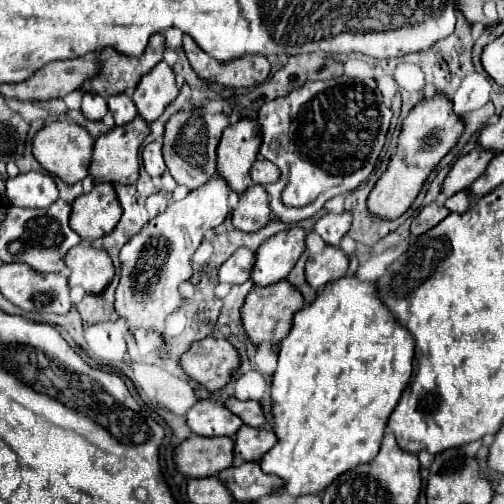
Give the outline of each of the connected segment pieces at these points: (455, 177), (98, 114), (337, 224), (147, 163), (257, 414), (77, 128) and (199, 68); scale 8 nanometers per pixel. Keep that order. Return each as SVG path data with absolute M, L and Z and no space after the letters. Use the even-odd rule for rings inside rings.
M474 148L466 156L458 158L456 164L452 164L448 178L444 178L444 186L440 186L440 192L444 196L452 196L464 188L468 188L488 166L494 152L486 152L480 148Z
M84 92L84 98L82 98L82 114L88 118L88 120L102 120L104 114L106 114L108 106L106 106L106 100L100 98L98 94L92 94L92 92Z
M322 214L314 224L314 232L322 236L322 240L330 246L340 246L342 236L348 232L352 216L344 214Z
M152 142L142 152L144 168L152 178L160 178L166 172L166 162L162 158L162 142Z
M226 400L224 406L228 406L228 410L232 410L232 414L236 414L246 426L252 426L252 428L258 428L264 424L264 414L262 414L262 408L256 400Z
M54 120L46 122L42 130L36 132L32 138L32 154L40 162L44 170L48 170L52 176L60 178L66 184L82 182L88 176L88 168L92 162L92 150L94 150L94 138L88 134L86 128L74 122L66 120Z
M184 34L184 52L194 72L206 82L220 82L234 88L254 88L262 84L270 74L270 64L264 56L244 56L236 62L216 62L210 54L204 54L200 46Z

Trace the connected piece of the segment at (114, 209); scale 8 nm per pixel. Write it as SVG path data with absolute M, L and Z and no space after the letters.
M96 182L88 194L82 194L72 204L70 226L84 240L92 242L114 230L122 216L120 202L110 182Z

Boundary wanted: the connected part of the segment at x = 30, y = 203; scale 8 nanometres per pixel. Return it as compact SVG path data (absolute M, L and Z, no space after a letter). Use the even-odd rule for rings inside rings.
M28 172L6 180L6 196L20 208L48 208L58 200L58 188L50 174Z

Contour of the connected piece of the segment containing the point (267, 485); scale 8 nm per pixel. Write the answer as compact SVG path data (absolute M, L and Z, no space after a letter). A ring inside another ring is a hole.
M242 462L230 466L218 474L220 482L224 482L236 502L254 502L260 496L272 494L274 488L282 484L280 478L264 474L258 462Z

